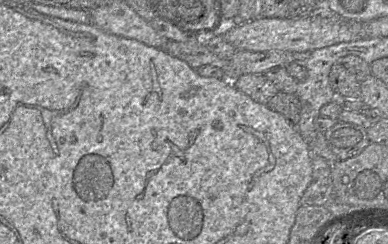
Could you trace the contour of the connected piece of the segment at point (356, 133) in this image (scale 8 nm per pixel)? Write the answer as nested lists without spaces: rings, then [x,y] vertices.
[[[339,120],[324,135],[338,160],[358,155],[370,143],[364,127]]]

